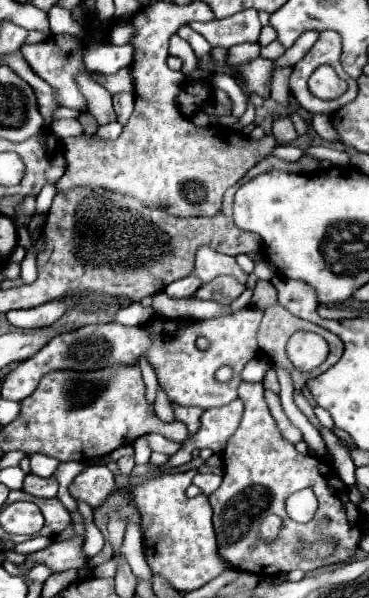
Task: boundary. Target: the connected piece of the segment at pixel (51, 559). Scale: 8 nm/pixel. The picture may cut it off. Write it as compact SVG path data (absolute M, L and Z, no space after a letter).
M70 512L72 517L73 529L75 536L70 540L62 540L62 542L52 542L48 548L32 554L24 564L20 564L22 568L32 568L36 564L44 564L48 568L52 568L54 572L64 572L64 570L72 570L72 568L82 568L88 558L82 552L82 544L84 544L84 518L80 512Z

